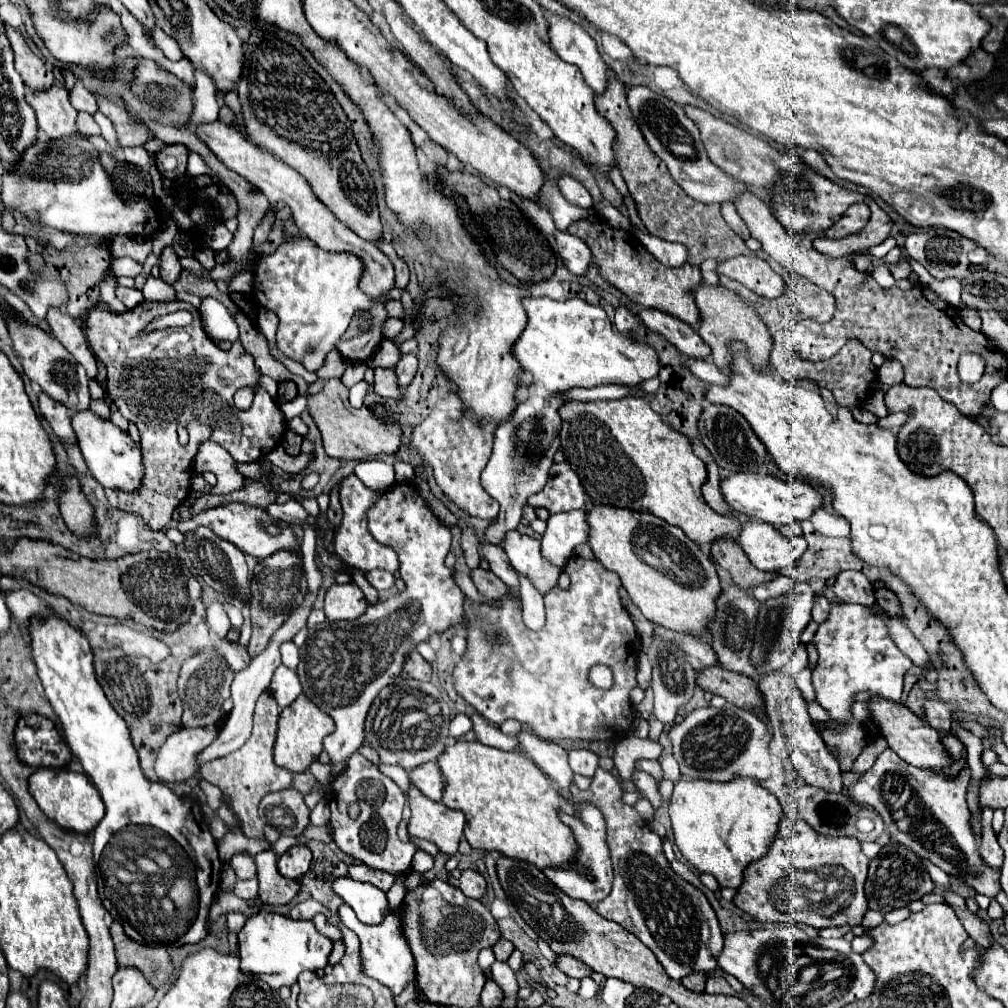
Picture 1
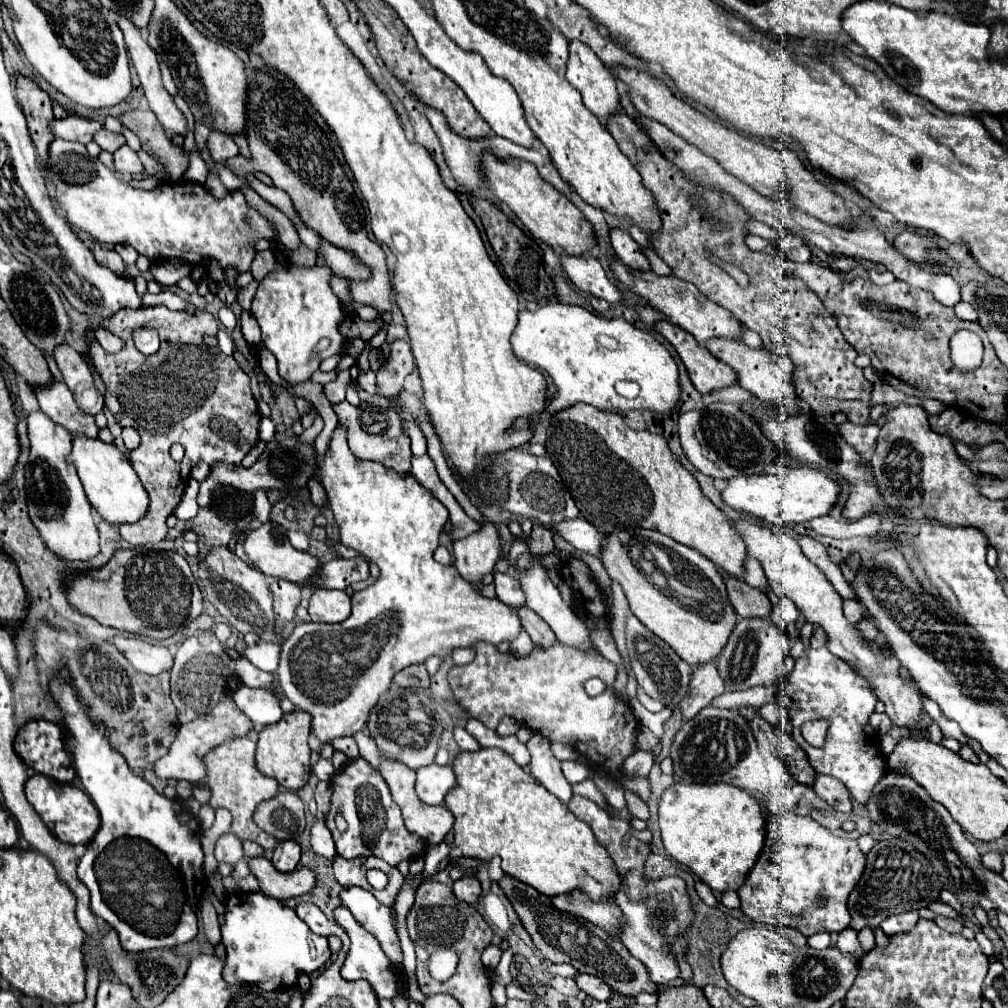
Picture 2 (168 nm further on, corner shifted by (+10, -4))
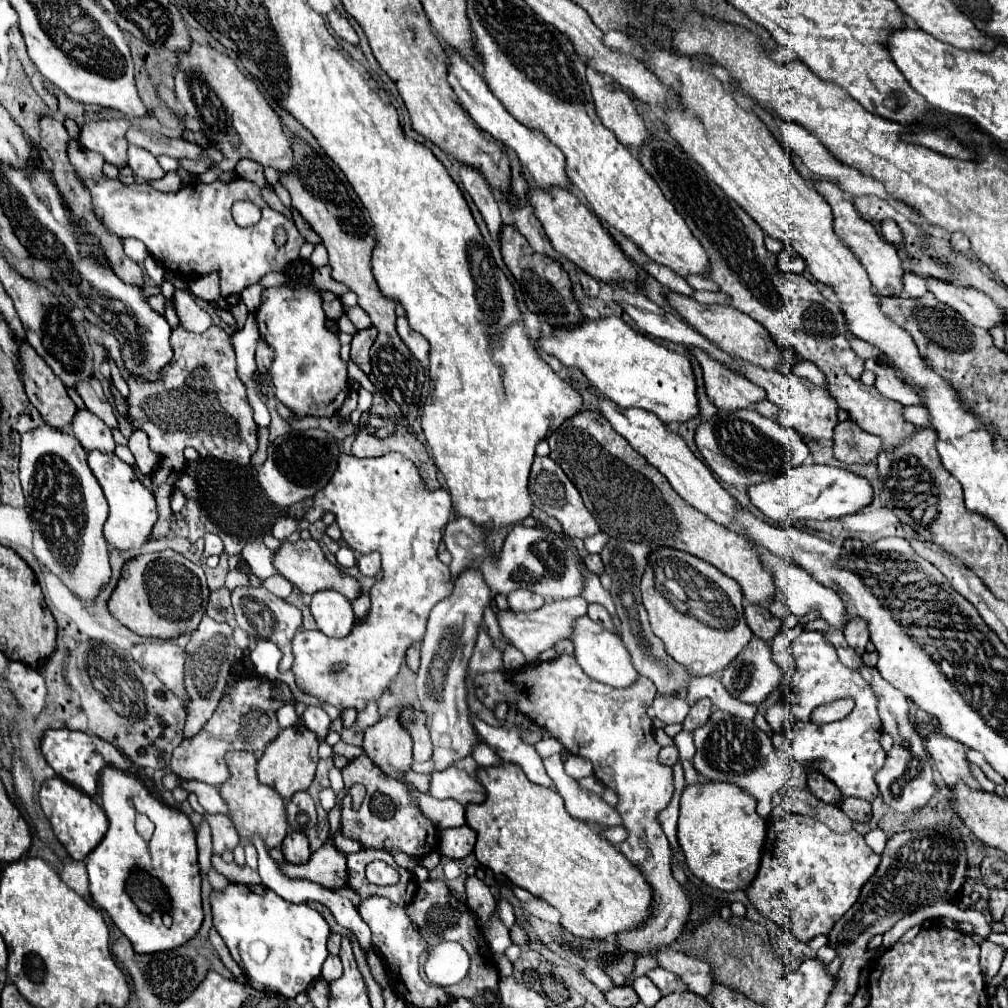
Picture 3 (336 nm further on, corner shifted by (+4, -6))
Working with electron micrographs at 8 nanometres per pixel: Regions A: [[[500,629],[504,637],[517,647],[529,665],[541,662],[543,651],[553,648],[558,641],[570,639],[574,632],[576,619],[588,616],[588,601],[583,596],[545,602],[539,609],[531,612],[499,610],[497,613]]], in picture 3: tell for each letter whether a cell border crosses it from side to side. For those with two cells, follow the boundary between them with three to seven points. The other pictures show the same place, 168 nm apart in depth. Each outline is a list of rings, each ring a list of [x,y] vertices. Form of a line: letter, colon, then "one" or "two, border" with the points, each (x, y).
A: one

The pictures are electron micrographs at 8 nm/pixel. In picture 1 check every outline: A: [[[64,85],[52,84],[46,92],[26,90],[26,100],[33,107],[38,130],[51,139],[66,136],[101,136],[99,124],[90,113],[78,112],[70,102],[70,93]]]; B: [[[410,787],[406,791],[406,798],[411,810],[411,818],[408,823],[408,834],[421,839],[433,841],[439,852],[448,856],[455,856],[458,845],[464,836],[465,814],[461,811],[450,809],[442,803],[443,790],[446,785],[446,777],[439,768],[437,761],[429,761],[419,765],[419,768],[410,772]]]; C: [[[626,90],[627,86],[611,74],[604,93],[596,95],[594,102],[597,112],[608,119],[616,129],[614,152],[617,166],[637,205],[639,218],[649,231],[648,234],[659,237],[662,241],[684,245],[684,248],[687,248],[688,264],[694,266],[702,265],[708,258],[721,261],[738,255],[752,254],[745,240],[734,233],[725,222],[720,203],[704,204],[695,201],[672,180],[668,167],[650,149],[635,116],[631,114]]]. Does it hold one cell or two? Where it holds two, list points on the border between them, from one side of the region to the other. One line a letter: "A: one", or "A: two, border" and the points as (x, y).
A: two, border (78, 112), (76, 119), (77, 128), (86, 137)
B: two, border (411, 783), (428, 798), (441, 802)
C: one

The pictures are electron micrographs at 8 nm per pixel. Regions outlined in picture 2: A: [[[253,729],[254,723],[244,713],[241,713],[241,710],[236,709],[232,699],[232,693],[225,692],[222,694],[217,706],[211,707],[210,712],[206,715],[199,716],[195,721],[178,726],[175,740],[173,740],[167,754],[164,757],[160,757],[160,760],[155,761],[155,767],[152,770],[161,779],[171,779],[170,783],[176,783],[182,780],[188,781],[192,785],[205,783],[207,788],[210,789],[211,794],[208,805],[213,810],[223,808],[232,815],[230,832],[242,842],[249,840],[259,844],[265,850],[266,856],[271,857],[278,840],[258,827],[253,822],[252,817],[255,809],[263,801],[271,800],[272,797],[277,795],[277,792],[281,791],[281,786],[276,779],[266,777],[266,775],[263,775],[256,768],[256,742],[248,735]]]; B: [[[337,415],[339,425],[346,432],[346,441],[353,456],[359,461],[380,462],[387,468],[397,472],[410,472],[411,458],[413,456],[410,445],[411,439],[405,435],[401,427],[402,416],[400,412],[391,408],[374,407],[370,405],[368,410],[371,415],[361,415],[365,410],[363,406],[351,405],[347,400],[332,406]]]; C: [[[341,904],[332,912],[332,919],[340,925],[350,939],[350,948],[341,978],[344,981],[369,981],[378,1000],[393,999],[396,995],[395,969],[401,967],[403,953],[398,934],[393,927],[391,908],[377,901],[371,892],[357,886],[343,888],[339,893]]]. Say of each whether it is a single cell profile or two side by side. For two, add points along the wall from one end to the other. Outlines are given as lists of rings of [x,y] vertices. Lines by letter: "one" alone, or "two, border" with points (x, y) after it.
A: two, border (247, 734), (234, 735), (211, 748), (201, 758), (205, 782)
B: one
C: two, border (342, 905), (374, 936), (385, 955), (396, 967)

